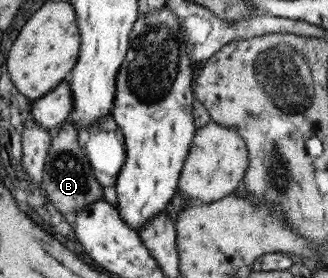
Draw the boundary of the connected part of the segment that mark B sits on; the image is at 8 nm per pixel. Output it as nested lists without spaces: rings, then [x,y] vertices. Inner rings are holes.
[[[64,124],[50,138],[50,147],[43,163],[41,185],[48,201],[63,215],[69,217],[78,208],[96,200],[102,199],[102,190],[94,179],[93,169],[77,142],[76,127]]]

